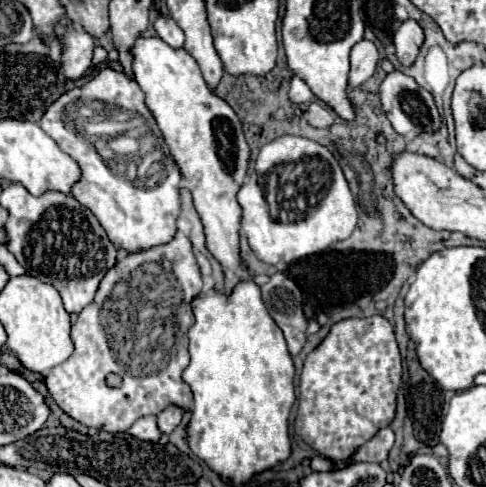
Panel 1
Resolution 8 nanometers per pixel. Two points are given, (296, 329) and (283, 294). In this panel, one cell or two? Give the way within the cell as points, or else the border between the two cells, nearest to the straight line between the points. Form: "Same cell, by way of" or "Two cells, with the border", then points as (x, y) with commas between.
Same cell, by way of (290, 312)

